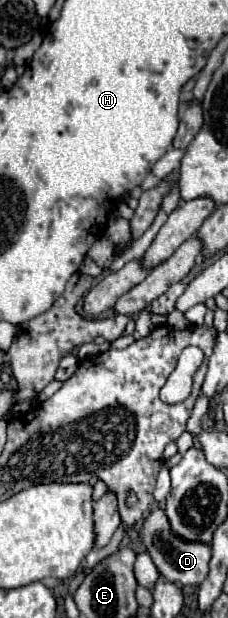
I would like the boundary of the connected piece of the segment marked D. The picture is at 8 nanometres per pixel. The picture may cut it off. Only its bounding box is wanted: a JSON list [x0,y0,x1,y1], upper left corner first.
[139,509,211,585]

